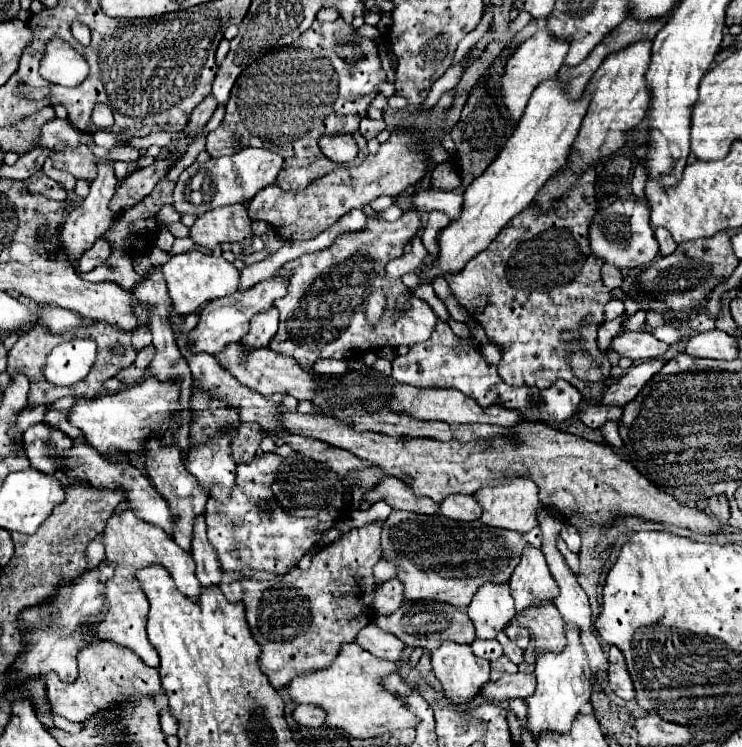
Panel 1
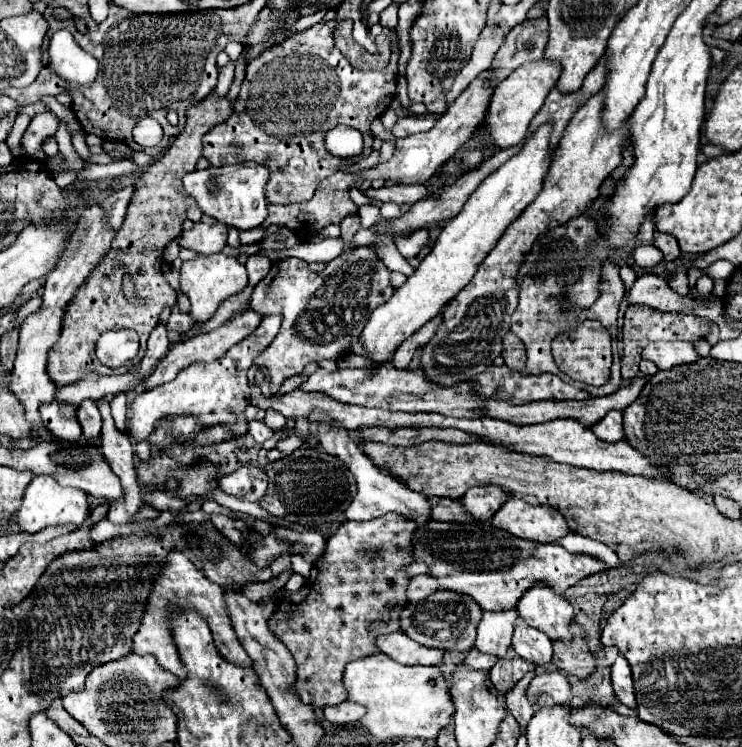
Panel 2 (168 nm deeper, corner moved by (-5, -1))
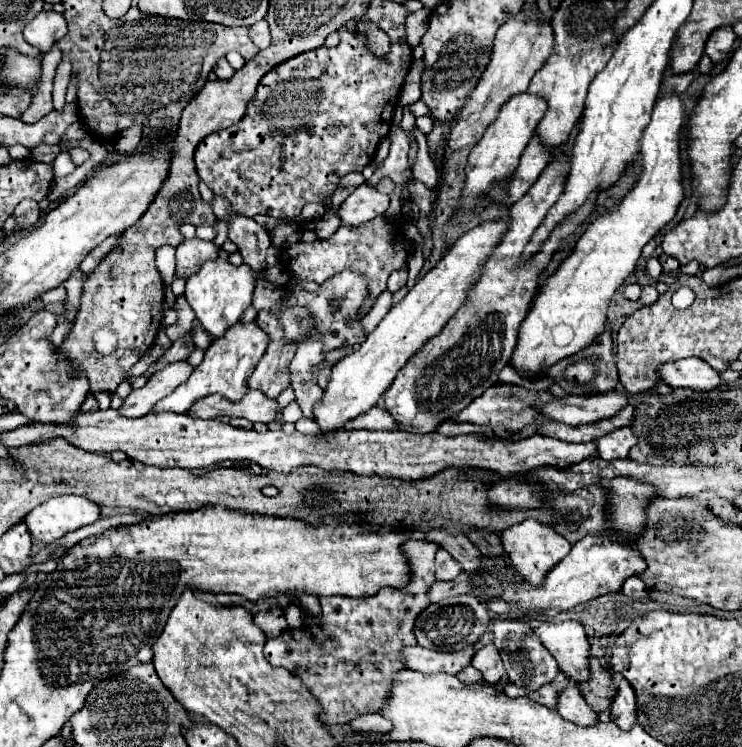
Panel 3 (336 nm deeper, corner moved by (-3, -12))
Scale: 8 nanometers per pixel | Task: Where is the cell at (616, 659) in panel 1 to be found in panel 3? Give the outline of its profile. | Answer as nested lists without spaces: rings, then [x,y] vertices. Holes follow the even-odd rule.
[[[627,680],[621,682],[617,696],[611,706],[611,720],[621,730],[631,730],[637,722],[637,704],[635,704],[635,692]]]

